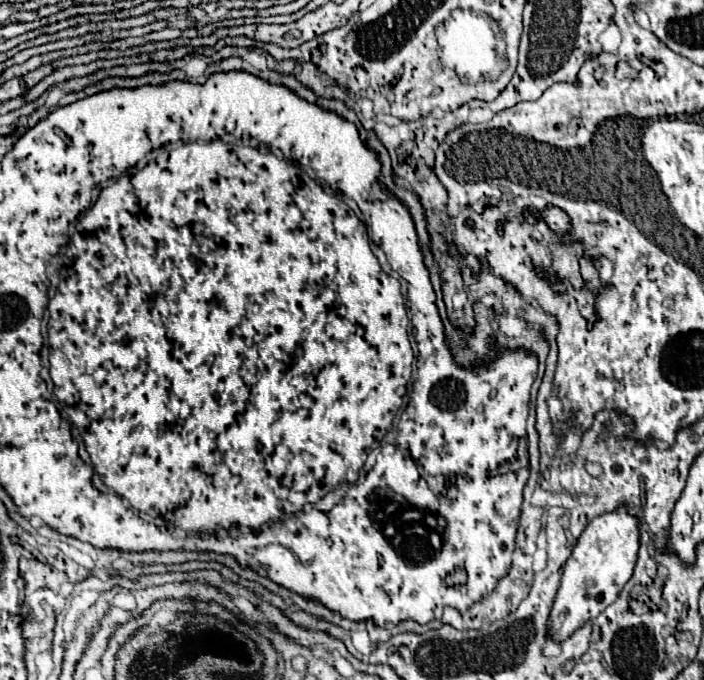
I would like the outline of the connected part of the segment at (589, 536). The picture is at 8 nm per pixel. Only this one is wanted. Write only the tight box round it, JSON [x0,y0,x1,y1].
[549,505,639,641]

